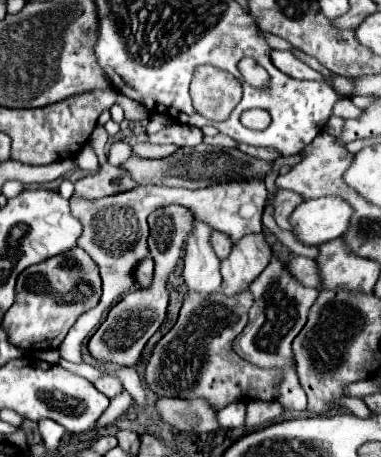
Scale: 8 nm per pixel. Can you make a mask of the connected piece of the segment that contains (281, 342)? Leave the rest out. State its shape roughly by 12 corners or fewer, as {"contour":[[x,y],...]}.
{"contour":[[277,256],[255,278],[235,346],[279,368],[277,402],[305,410],[291,342],[317,298]]}

